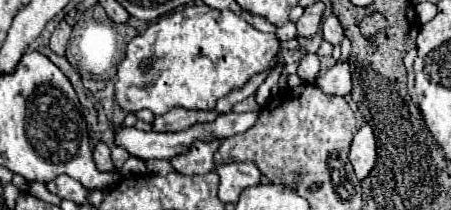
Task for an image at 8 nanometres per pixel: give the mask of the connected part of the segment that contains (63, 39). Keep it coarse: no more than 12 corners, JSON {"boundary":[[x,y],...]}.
{"boundary":[[62,20],[52,32],[50,48],[64,56],[72,28]]}

